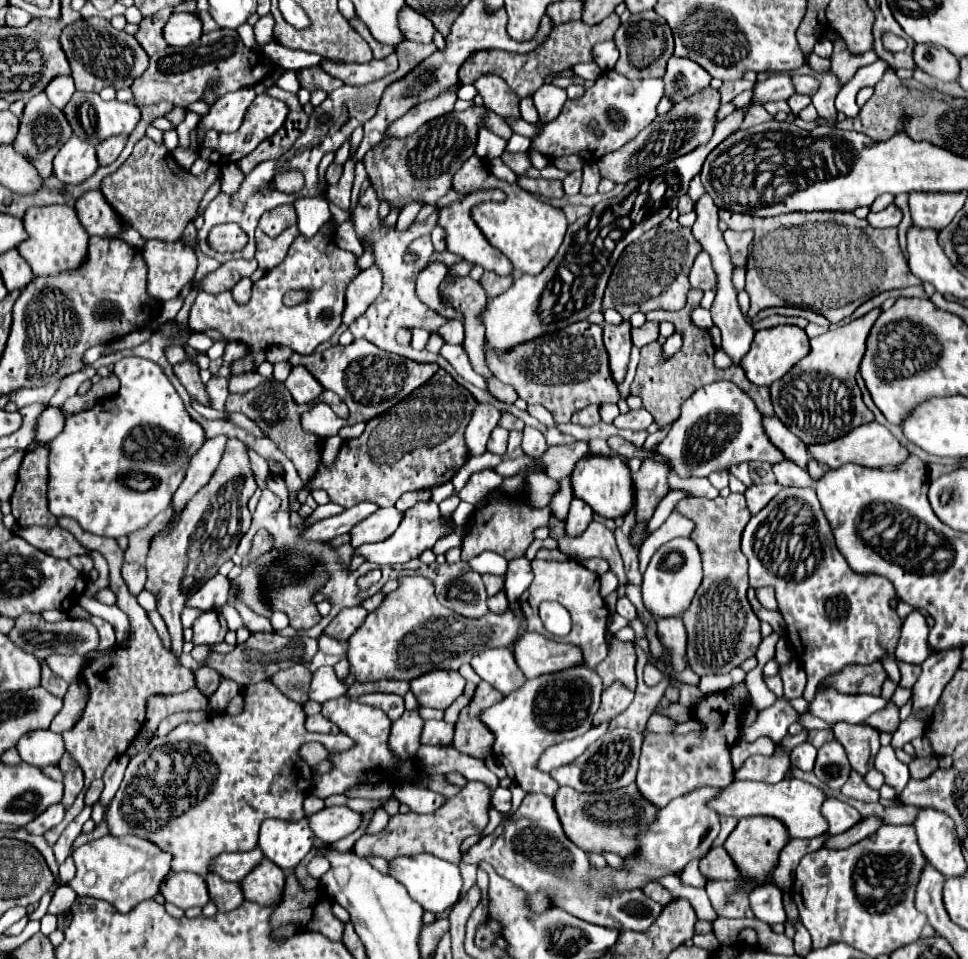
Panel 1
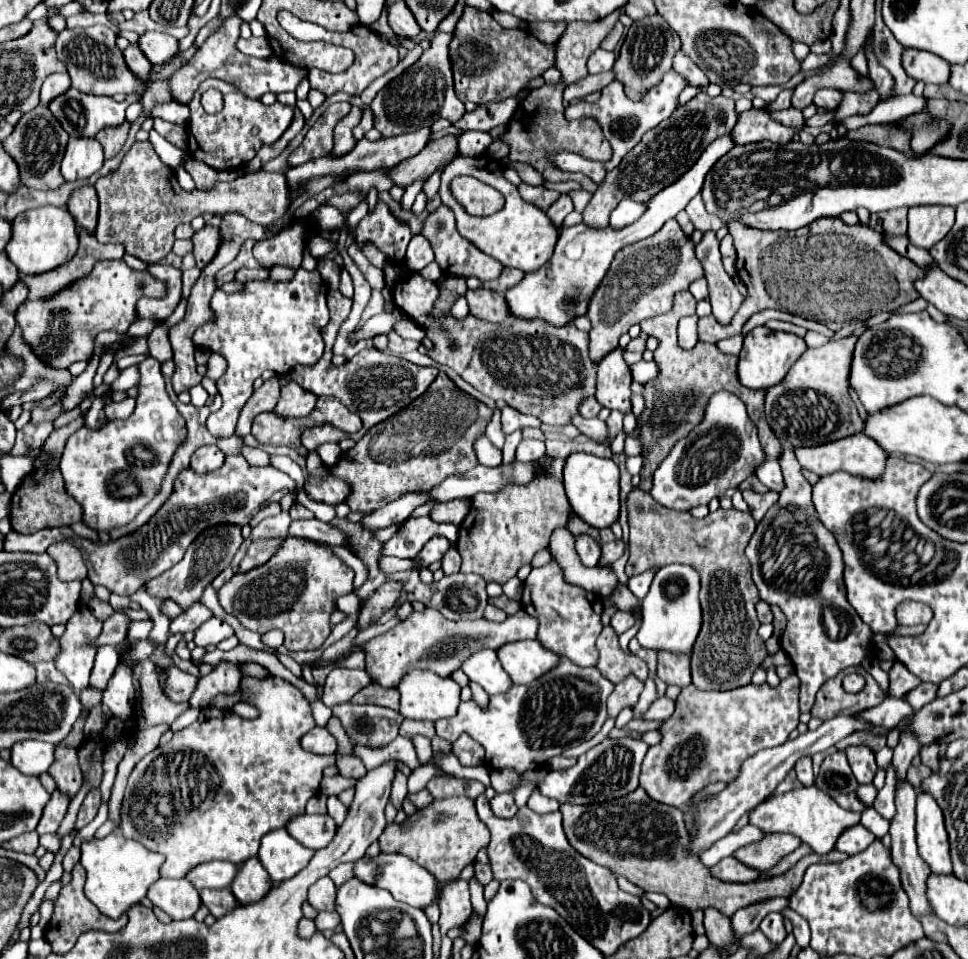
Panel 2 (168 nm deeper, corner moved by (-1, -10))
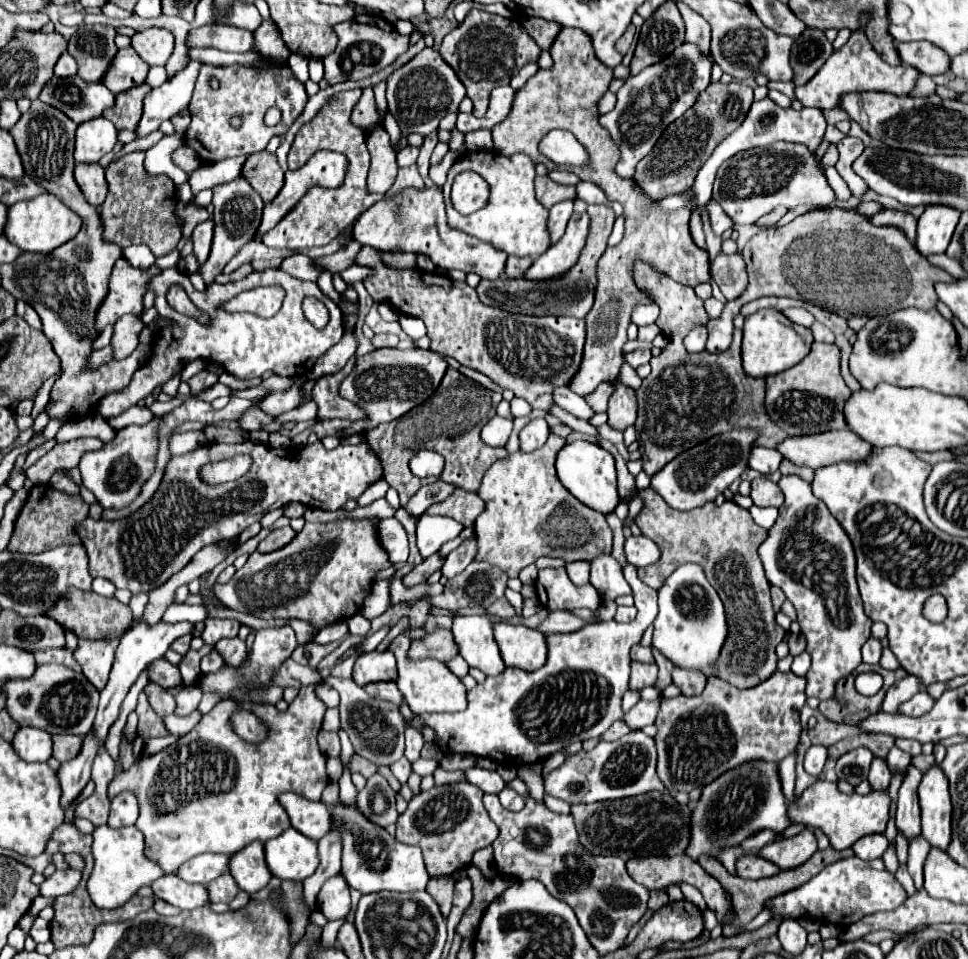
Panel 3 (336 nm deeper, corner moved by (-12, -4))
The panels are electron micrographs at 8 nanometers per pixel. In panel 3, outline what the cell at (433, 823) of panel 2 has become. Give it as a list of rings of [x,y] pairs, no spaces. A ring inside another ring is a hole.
[[[466,781],[434,785],[430,791],[414,795],[408,809],[398,817],[396,839],[422,849],[430,877],[452,875],[454,871],[464,869],[478,849],[492,845],[498,837],[498,827],[488,817],[482,795],[484,793],[476,785]]]

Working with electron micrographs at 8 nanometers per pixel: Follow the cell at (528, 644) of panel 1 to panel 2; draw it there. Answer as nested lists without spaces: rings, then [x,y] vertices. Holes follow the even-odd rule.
[[[537,639],[507,643],[499,649],[497,655],[501,659],[503,669],[509,671],[509,677],[517,685],[531,683],[533,679],[545,675],[545,671],[551,671],[559,663],[559,657],[549,649],[541,647]]]

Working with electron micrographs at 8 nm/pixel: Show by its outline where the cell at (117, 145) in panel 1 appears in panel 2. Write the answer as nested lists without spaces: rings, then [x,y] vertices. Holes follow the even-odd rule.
[[[129,123],[121,125],[121,127],[113,127],[113,129],[101,129],[97,133],[95,139],[103,145],[105,159],[111,159],[121,151],[123,143],[127,141],[127,131],[129,131]]]

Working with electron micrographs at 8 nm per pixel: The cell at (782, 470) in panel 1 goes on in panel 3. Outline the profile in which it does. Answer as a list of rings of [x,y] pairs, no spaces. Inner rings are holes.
[[[754,447],[750,457],[748,457],[748,465],[750,469],[762,473],[762,475],[768,475],[772,471],[778,469],[782,457],[776,449],[768,449],[768,447]]]

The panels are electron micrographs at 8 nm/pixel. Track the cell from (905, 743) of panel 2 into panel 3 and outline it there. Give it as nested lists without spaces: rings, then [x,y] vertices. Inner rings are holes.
[[[910,765],[908,775],[902,781],[898,791],[898,809],[896,809],[896,829],[910,841],[912,837],[920,835],[920,807],[918,807],[918,785],[922,773]]]

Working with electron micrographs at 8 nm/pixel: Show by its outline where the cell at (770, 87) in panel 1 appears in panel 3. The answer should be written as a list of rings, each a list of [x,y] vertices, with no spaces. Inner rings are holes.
[[[856,31],[850,35],[848,43],[834,51],[830,59],[824,63],[824,67],[804,85],[794,87],[794,97],[804,105],[804,107],[816,107],[816,109],[834,109],[838,107],[842,95],[846,93],[862,93],[862,91],[886,91],[894,95],[910,95],[916,87],[920,71],[910,67],[910,65],[888,65],[882,61],[882,57],[874,51],[872,45],[868,45],[868,39],[862,31]]]

